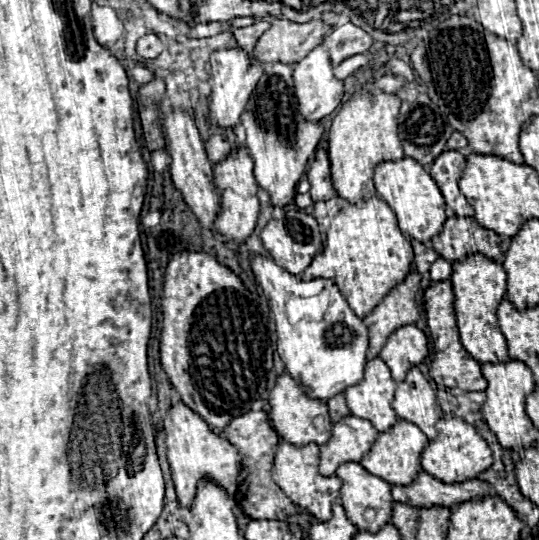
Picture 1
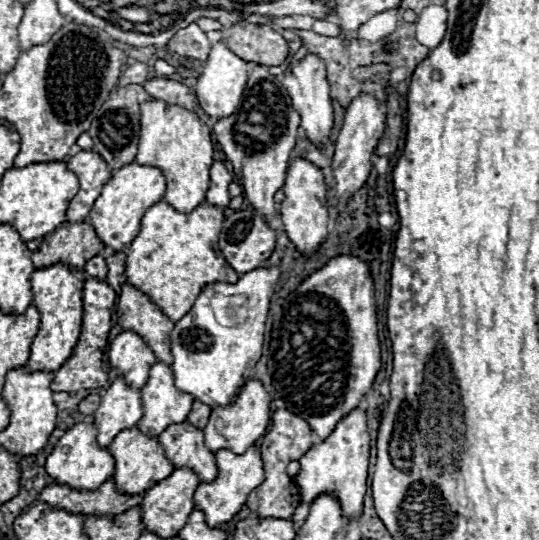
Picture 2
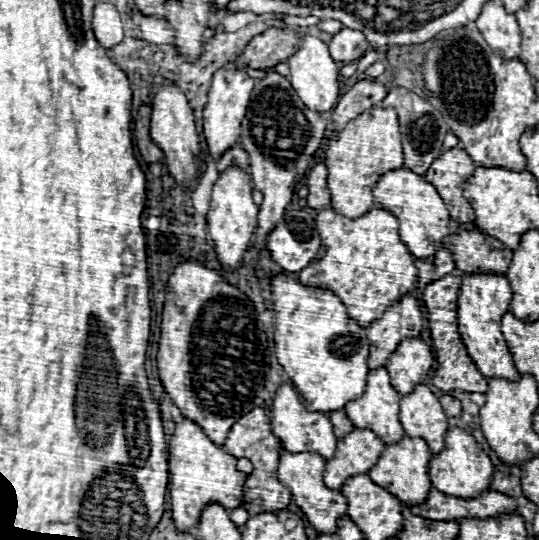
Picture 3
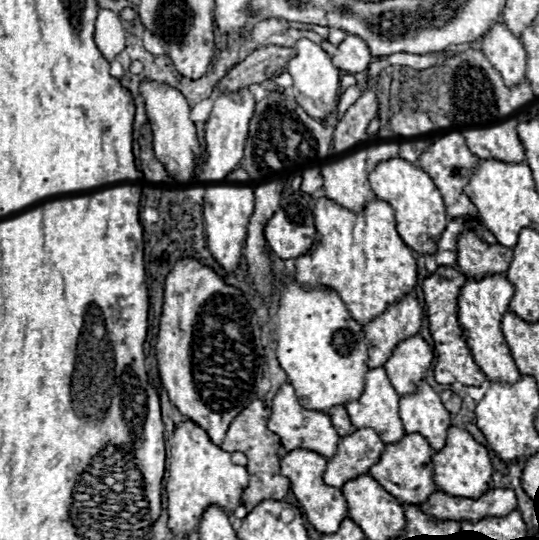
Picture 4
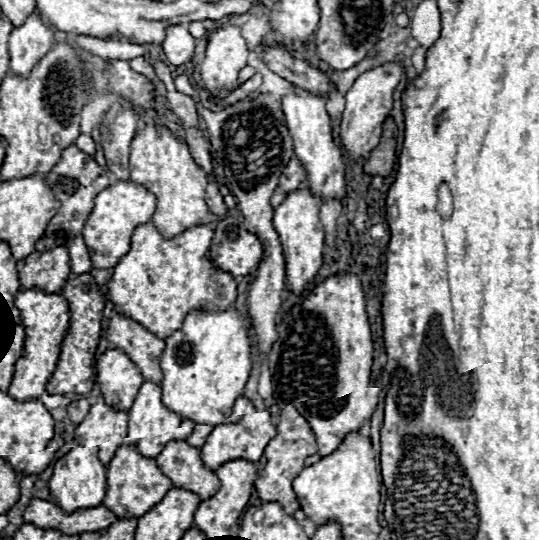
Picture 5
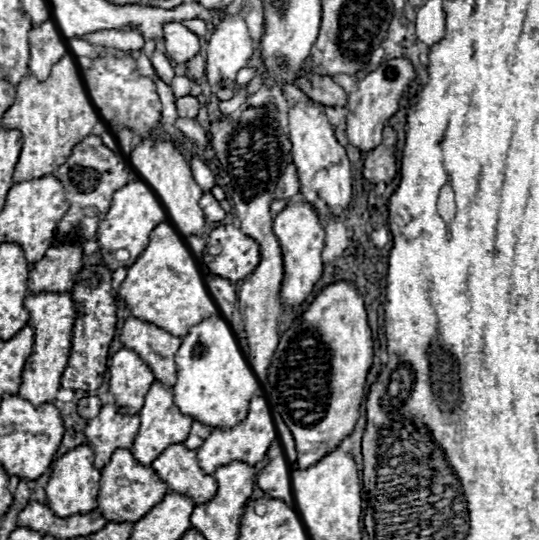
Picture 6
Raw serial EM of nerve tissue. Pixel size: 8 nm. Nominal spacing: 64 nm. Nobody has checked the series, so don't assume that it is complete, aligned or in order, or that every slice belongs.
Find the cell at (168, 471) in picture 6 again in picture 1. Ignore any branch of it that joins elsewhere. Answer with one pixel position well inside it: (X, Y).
(349, 439)

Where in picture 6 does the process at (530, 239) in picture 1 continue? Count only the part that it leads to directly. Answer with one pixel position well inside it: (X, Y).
(6, 277)

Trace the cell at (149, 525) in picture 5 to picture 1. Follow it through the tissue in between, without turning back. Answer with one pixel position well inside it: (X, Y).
(359, 492)

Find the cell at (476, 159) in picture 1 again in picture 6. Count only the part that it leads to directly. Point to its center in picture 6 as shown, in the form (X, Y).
(33, 209)

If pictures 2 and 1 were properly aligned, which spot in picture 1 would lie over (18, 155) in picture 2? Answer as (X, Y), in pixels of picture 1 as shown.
(520, 155)

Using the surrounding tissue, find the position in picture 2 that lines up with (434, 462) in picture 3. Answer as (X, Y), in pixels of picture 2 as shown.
(104, 462)

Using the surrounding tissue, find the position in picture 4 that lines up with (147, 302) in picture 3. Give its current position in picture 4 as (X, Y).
(145, 295)

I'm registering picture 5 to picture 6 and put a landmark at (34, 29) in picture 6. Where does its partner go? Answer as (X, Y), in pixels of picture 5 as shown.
(13, 36)

